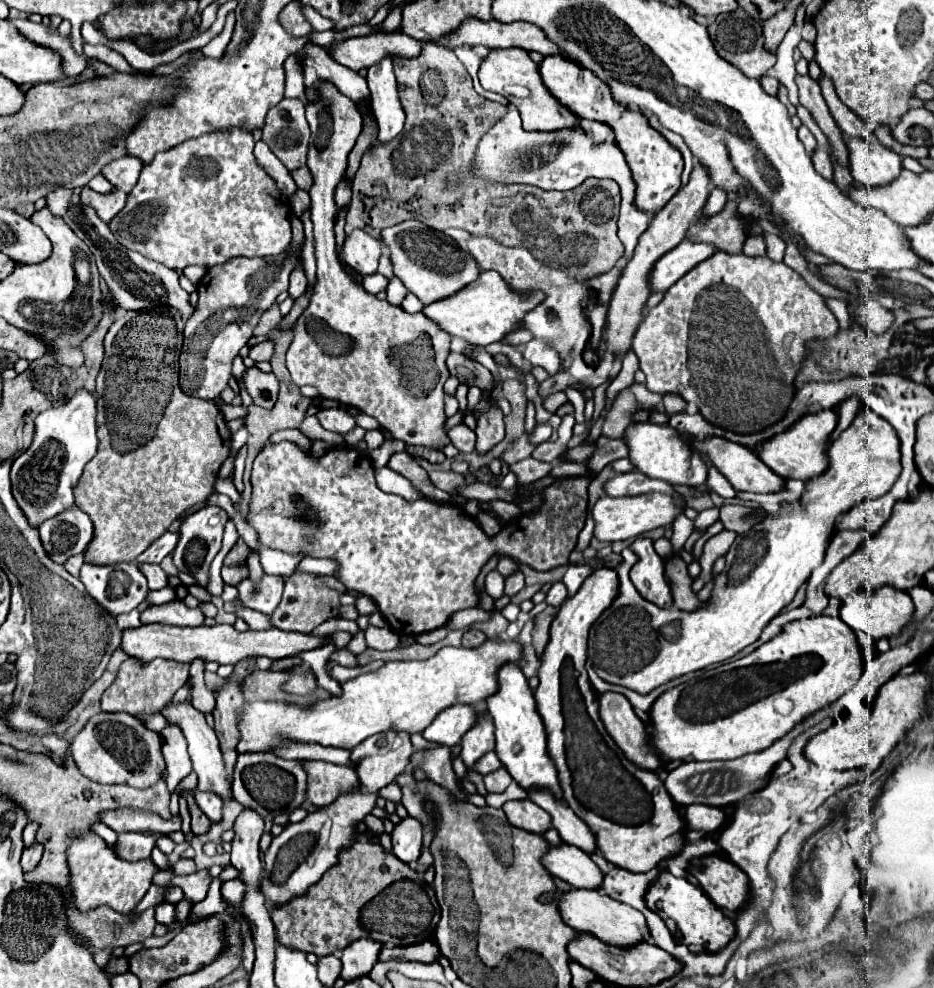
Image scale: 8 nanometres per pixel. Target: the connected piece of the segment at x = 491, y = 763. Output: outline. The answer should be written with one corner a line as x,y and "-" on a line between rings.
486,752
486,754
480,756
480,758
476,760
476,764
474,764
476,772
480,772
480,774
488,774
488,772
496,770
498,766
502,766
502,764
500,764
500,760
498,760
498,756
496,756
494,752

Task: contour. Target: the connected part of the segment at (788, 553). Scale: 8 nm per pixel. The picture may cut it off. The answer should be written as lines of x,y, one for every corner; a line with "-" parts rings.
862,408
852,424
840,434
840,438
832,442
828,450
826,472
804,482
802,498
798,502
778,504
776,512
766,514
762,522
754,524
746,534
740,534
736,538
726,554
726,568
718,576
714,576
710,600
692,612
684,612
678,608
658,608
656,604
644,600
628,578
628,572
638,557
629,548
622,550
622,562
618,564
620,594
614,604
596,620
588,640
588,660
594,664
598,676
612,684
622,684
640,694
646,694
672,678
702,670
710,664
736,656
742,648
758,640
762,628
794,600
796,592
802,584
808,582
814,568
824,562
826,548
832,532
836,530
838,518
852,510
856,504
868,500
870,496
878,498
886,494
896,482
900,470
900,440
896,436
896,430
872,410

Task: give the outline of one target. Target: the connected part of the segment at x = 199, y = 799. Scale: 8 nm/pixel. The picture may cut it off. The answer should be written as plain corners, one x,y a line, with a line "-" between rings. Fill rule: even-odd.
196,790
194,792
194,798
196,798
196,804
200,806
200,810
214,822
218,822
222,818
222,798
216,796
214,792
202,792
202,790

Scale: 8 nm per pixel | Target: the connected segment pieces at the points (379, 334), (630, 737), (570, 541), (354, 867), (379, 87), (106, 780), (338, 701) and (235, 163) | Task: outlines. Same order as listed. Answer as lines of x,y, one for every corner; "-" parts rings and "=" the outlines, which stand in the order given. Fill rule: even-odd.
318,80
312,86
318,90
318,100
306,102
306,118
312,130
312,140
308,148
308,168
314,176
314,186
310,188
310,210
314,222
314,248
318,262
318,282
310,296
308,308
296,322
294,340
286,350
286,366
292,374
292,382
296,386
314,386
322,398
338,400
346,406
354,406
360,412
376,418
382,428
390,430
394,438
404,440
412,446
428,446
440,448
448,444
448,436
444,432
444,382
448,380
446,356
450,352
450,334
440,330
432,320
424,314
408,314
400,306
390,304
388,300
378,300
374,294
366,292
362,284
358,284
350,274
346,274
340,266
336,254
334,240
334,218
336,218
336,202
334,192
342,182
346,170
346,158
362,132
362,116
356,108
356,102
344,96
332,82
-
336,330
354,330
354,338
-
406,360
412,362
408,368
=
618,692
600,694
600,720
620,750
640,768
656,770
662,760
648,752
648,736
642,720
634,714
628,698
=
598,438
596,440
596,446
594,446
594,454
586,460
586,468
590,470
590,474
586,476
568,476
568,478
560,478
556,482
552,482
550,486
546,486
542,490
542,504
528,512
528,514
520,514
516,516
514,520
506,522
506,526
502,526
502,530
496,534
496,536
488,536
482,532
482,528
476,524
476,520
472,520
464,510
462,506
458,504
438,504
434,500
428,500
426,496
414,500
414,502
408,502
404,500
402,496
396,496
396,494
386,494
382,492
378,486
376,486
376,480
374,480
374,466
370,462
370,456
366,456
366,452
358,450
358,448
352,448
352,446
338,446
338,448
330,448
326,450
322,456
312,456
312,452
308,450
302,450
296,442
278,442
278,444
264,444
264,448
260,450
260,454
256,456
254,460
254,468
252,468
252,500
250,500
250,510
248,510
248,524
256,530
258,534
258,542
266,548
276,548
276,550
282,550
282,552
288,552
288,554
304,554
304,556
310,556
310,558
328,558
328,560
334,560
338,564
336,568
336,578
352,592
360,592
364,596
370,596
378,610
382,612
382,616
388,620
390,628
396,632
396,634
406,634
406,636
418,636
422,632
430,632
430,630
436,630
440,626
444,626
448,622
448,618
456,612
456,610
462,610
462,608
472,608
478,604
478,594
476,594
476,588
474,588
474,582
480,574
480,570
486,566
486,562
492,558
492,556
506,556
514,559
519,564
528,564
530,568
534,568
537,571
547,571
556,568
556,566
562,566
562,564
568,564
568,556
570,552
574,550
576,546
576,540
578,540
578,534
580,530
584,528
584,522
588,518
588,486
592,482
592,478
602,472
602,468
606,464
610,464
612,460
618,460
618,458
624,458
628,456
628,450
624,448
624,440
612,440
612,438
=
354,842
350,848
342,848
338,864
326,870
324,876
306,890
306,894
294,896
286,904
270,906
270,918
274,922
278,942
286,948
314,952
316,956
342,952
352,942
370,936
358,922
362,906
400,878
414,880
416,872
392,852
386,852
378,842
=
382,60
368,68
368,88
372,112
378,122
378,142
392,140
404,126
404,110
398,100
398,86
392,72
392,60
=
100,712
74,736
70,744
72,758
78,770
98,784
128,784
134,788
148,788
164,776
164,756
160,734
146,728
142,720
126,712
=
486,640
478,648
452,648
444,646
440,648
432,658
424,662
404,662
394,660
386,662
380,670
356,676
342,684
344,692
338,698
328,698
322,702
316,702
312,708
302,710
298,706
288,704
276,704
276,702
252,702
242,706
240,716
240,742
236,746
240,752
268,752
276,748
278,742
284,740
300,740
300,742
318,742
326,746
338,746
352,750
362,740
366,740
372,734
386,732
386,730
404,730
408,734
422,732
434,716
452,704
476,704
486,700
496,690
496,668
500,668
502,662
518,662
520,660
520,646
514,640
=
224,128
190,138
170,150
158,152
152,164
142,168
126,206
110,220
110,230
122,246
142,256
182,270
190,264
216,266
234,256
276,256
290,244
290,204
264,172
254,156
254,138
242,128

